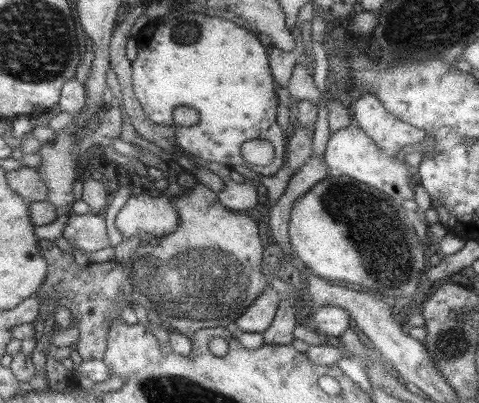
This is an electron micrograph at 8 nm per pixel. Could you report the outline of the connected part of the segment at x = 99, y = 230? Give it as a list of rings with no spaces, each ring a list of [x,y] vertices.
[[[71,214],[63,227],[62,238],[71,247],[77,247],[87,253],[110,246],[104,220],[87,214],[81,214],[81,216]]]

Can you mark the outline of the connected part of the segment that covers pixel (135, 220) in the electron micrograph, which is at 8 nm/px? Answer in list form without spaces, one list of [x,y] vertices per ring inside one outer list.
[[[147,194],[130,195],[129,200],[119,210],[115,227],[121,232],[122,239],[133,235],[152,233],[156,239],[168,235],[179,225],[180,219],[175,211],[173,199],[165,195],[157,198]]]

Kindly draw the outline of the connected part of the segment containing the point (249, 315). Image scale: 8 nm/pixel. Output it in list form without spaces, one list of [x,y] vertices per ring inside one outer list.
[[[268,283],[265,290],[251,302],[252,306],[234,321],[237,329],[242,332],[262,333],[274,320],[278,302],[279,296],[275,288]]]

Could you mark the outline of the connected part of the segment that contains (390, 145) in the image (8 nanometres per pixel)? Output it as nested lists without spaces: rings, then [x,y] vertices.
[[[361,93],[350,111],[353,124],[371,137],[389,157],[396,157],[403,146],[418,143],[426,136],[423,129],[411,126],[411,123],[403,122],[385,111],[383,103],[373,93]]]

